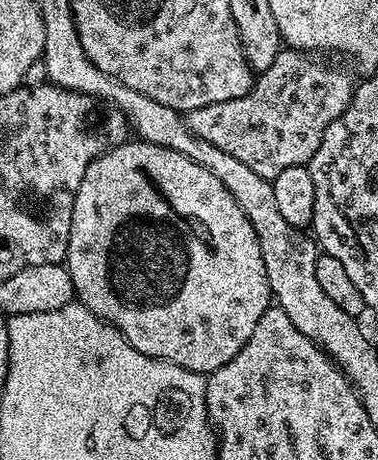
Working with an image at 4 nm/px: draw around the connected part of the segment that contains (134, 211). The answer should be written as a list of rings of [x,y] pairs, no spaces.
[[[130,139],[107,149],[90,164],[88,171],[84,171],[84,179],[76,191],[72,207],[72,231],[64,264],[68,275],[72,275],[75,298],[101,321],[116,326],[124,339],[128,339],[128,343],[136,347],[136,351],[203,375],[215,373],[220,367],[224,367],[224,363],[228,363],[228,359],[232,359],[236,351],[240,351],[240,347],[244,347],[244,343],[252,339],[252,331],[256,331],[260,315],[264,315],[264,311],[272,305],[268,275],[264,271],[264,255],[260,251],[260,239],[256,239],[256,231],[252,223],[248,223],[248,215],[240,211],[228,187],[224,187],[224,183],[220,183],[220,179],[216,179],[216,175],[212,175],[212,171],[206,166],[168,147],[153,145],[141,139]]]

